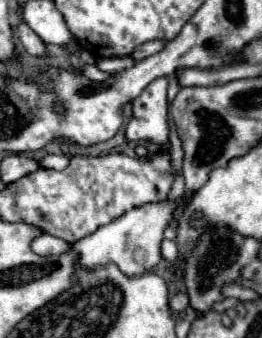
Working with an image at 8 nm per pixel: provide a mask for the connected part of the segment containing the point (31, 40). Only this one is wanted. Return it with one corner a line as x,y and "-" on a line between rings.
20,22
20,42
28,50
30,56
36,56
36,58
46,58
48,56
46,44
28,28
26,22

